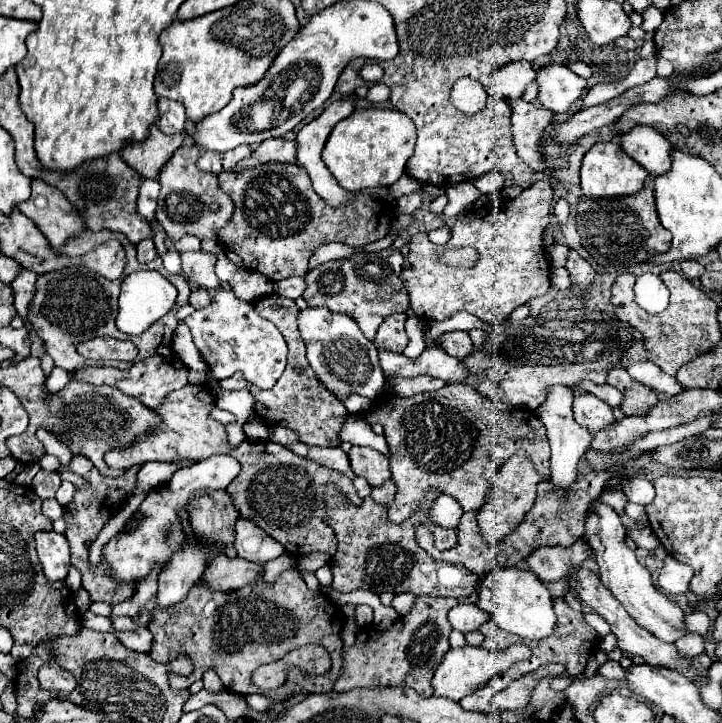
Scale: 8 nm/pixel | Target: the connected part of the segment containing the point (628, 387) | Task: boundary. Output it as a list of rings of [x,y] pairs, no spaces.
[[[615,367],[607,375],[607,385],[617,387],[623,393],[621,411],[625,415],[645,415],[651,407],[657,405],[655,391],[635,379],[631,379],[623,367]]]

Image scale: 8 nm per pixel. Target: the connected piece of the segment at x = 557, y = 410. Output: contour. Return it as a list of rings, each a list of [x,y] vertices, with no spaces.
[[[555,385],[555,387],[549,387],[547,399],[535,411],[541,419],[541,423],[545,425],[547,437],[549,437],[549,443],[551,443],[551,483],[553,483],[555,489],[561,489],[561,491],[565,491],[577,479],[579,457],[591,445],[591,433],[585,431],[579,423],[575,423],[571,405],[573,405],[573,389],[563,387],[563,385]]]

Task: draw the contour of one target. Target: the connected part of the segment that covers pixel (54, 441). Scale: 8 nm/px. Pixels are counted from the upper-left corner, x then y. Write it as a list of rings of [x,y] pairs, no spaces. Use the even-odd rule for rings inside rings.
[[[43,427],[37,430],[36,435],[43,443],[46,453],[49,451],[50,454],[56,456],[59,459],[61,466],[69,464],[73,455],[62,441]]]

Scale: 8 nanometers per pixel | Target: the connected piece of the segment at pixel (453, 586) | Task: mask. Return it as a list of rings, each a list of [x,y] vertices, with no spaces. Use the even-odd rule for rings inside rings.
[[[327,485],[327,525],[331,525],[331,529],[335,531],[337,537],[337,551],[331,557],[331,571],[333,571],[333,589],[337,591],[355,591],[355,589],[371,589],[375,593],[383,593],[383,591],[391,591],[391,593],[413,593],[413,595],[439,595],[439,597],[467,597],[471,593],[475,593],[477,587],[477,575],[471,573],[469,569],[461,567],[461,565],[451,565],[445,561],[435,561],[427,551],[423,551],[415,539],[415,525],[417,523],[425,523],[433,535],[435,535],[435,545],[443,547],[443,549],[451,549],[457,545],[457,527],[441,527],[435,525],[427,513],[431,509],[431,499],[423,499],[423,503],[419,505],[419,511],[415,515],[411,515],[411,519],[405,519],[403,523],[391,523],[387,519],[387,505],[375,503],[371,497],[365,497],[363,505],[351,505],[347,503],[347,497],[339,491],[339,487],[335,485]]]

